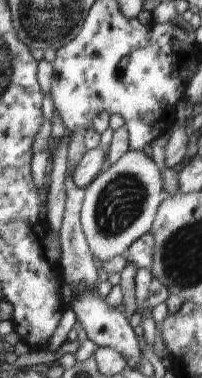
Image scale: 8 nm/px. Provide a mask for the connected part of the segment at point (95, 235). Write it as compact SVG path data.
M129 150L84 190L81 227L93 257L107 262L125 255L129 246L151 230L161 205L163 180L155 162L142 150Z

